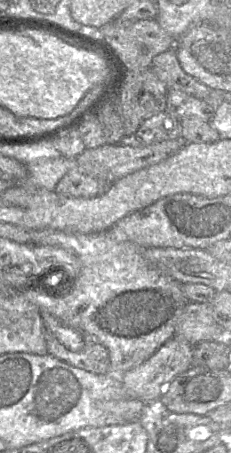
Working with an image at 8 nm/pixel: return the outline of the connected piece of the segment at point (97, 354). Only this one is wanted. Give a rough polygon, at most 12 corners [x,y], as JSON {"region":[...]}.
{"region":[[47,328],[48,354],[87,372],[108,374],[107,349],[66,348]]}

